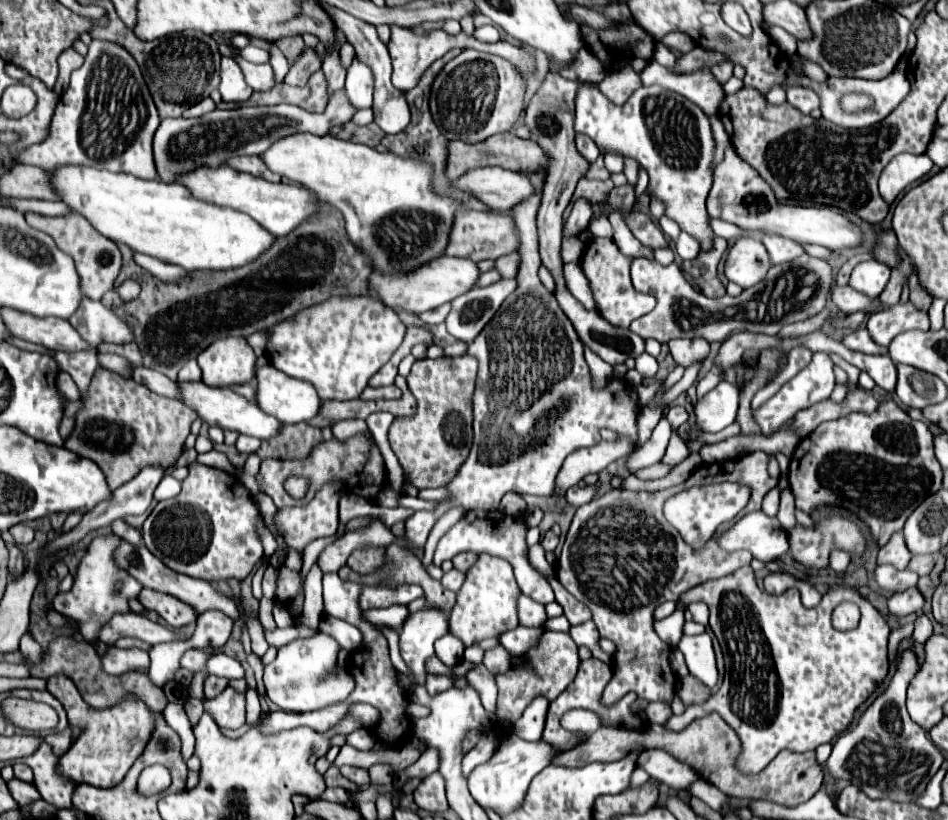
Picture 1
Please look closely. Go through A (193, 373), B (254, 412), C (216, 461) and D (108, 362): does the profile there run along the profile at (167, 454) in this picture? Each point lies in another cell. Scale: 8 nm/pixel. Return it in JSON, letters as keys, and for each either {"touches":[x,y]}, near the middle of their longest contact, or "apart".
{"A":"apart","B":{"touches":[188,407]},"C":"apart","D":{"touches":[115,371]}}

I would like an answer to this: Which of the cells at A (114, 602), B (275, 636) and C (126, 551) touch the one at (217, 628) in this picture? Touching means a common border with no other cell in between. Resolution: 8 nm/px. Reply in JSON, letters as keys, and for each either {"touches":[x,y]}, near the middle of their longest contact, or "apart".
{"A":"apart","B":"apart","C":{"touches":[220,610]}}

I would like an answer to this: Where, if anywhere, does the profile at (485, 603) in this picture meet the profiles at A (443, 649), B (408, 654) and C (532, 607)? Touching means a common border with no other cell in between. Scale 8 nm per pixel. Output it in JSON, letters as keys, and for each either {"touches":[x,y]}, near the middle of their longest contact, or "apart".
{"A":{"touches":[457,639]},"B":{"touches":[448,623]},"C":{"touches":[517,610]}}

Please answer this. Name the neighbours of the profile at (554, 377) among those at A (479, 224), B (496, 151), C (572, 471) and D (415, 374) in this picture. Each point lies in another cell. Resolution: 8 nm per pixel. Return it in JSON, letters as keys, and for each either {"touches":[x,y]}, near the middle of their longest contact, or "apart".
{"A":{"touches":[515,230]},"B":{"touches":[534,169]},"C":{"touches":[566,459]},"D":{"touches":[472,416]}}

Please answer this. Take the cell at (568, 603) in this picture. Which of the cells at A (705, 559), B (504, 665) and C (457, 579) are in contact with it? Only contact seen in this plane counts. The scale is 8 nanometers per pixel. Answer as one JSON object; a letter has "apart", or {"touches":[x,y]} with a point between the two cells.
{"A":{"touches":[573,596]},"B":"apart","C":"apart"}

